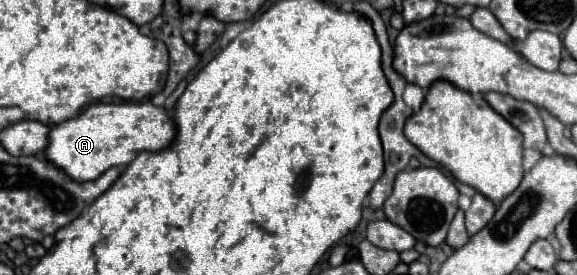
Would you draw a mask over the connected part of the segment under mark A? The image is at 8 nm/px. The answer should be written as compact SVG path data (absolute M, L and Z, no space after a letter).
M93 103L87 107L81 115L67 119L59 125L53 125L49 135L47 135L47 147L45 147L45 159L63 171L67 177L71 177L77 183L83 181L93 181L99 175L103 175L111 167L121 167L129 165L139 151L161 151L175 139L175 123L167 115L163 107L155 107L153 103Z

